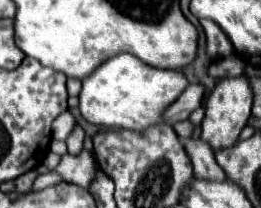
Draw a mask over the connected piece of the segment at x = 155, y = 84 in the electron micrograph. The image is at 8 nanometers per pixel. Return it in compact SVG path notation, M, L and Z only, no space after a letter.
M120 53L102 63L90 77L82 81L80 111L86 121L112 129L144 131L152 125L164 123L164 111L180 97L188 87L188 79L182 71L156 69L142 63L138 57Z

